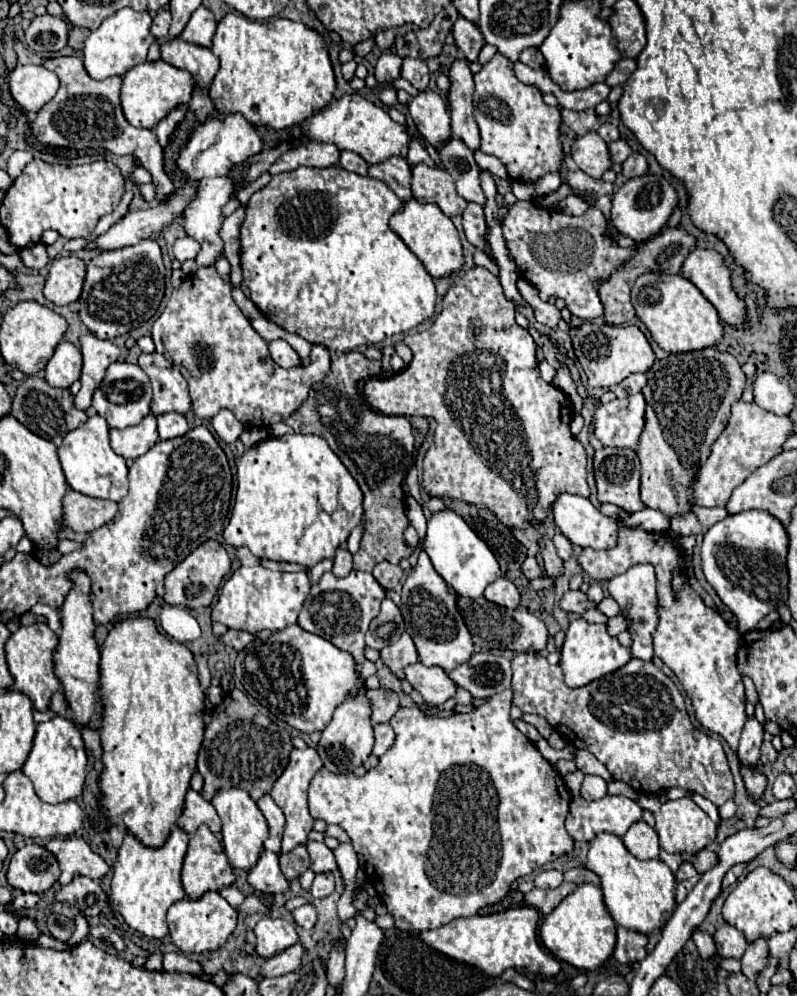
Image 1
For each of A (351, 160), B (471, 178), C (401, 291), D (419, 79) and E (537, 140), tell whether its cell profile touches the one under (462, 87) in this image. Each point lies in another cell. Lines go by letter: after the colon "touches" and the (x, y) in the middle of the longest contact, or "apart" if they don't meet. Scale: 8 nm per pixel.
A: apart
B: touches (463, 142)
C: apart
D: apart
E: touches (473, 111)

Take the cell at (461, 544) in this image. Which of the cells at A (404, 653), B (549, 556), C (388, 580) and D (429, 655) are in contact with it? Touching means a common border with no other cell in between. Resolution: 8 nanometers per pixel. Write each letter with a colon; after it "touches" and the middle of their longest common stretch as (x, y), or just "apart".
A: apart
B: apart
C: apart
D: touches (432, 562)

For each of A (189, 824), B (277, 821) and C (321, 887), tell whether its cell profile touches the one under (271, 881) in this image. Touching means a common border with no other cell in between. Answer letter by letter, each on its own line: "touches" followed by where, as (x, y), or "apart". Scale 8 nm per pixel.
A: apart
B: touches (271, 851)
C: apart

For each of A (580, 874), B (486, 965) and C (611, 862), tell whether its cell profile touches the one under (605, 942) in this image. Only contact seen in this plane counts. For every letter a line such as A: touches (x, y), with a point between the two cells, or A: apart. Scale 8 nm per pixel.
A: touches (590, 882)
B: touches (542, 944)
C: touches (606, 906)

